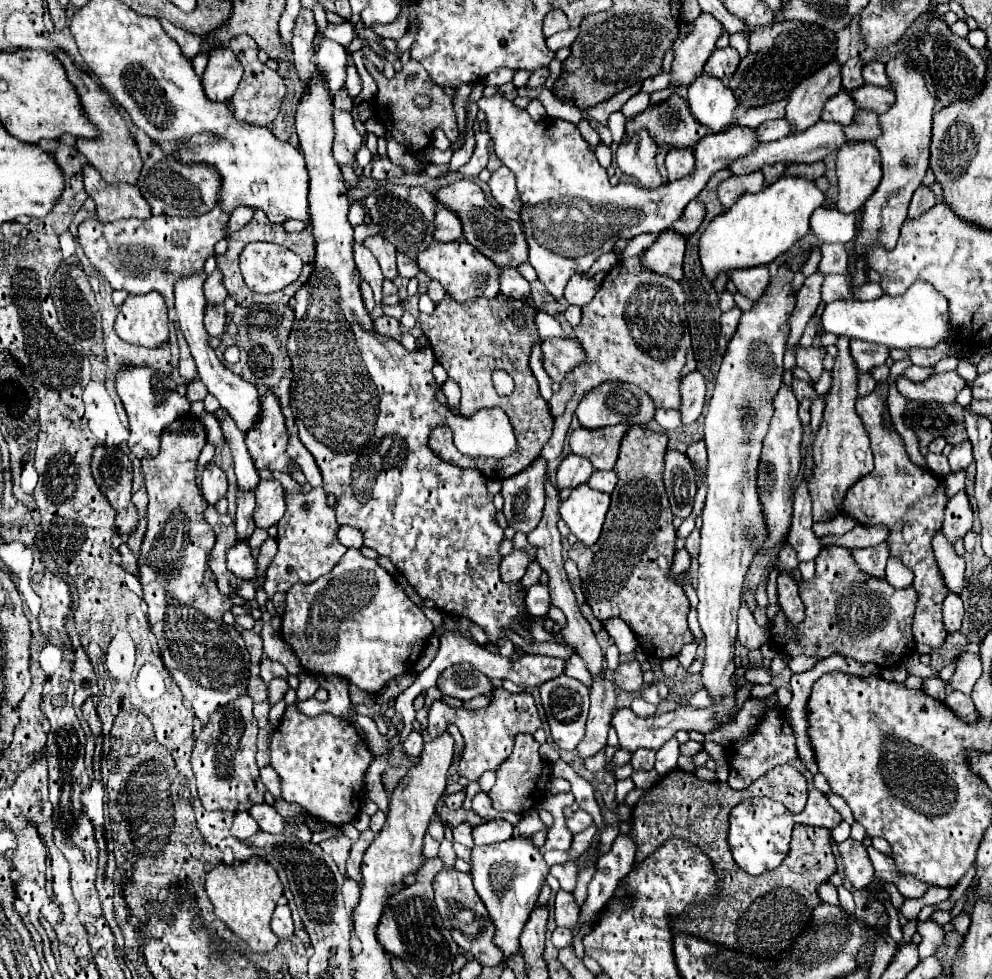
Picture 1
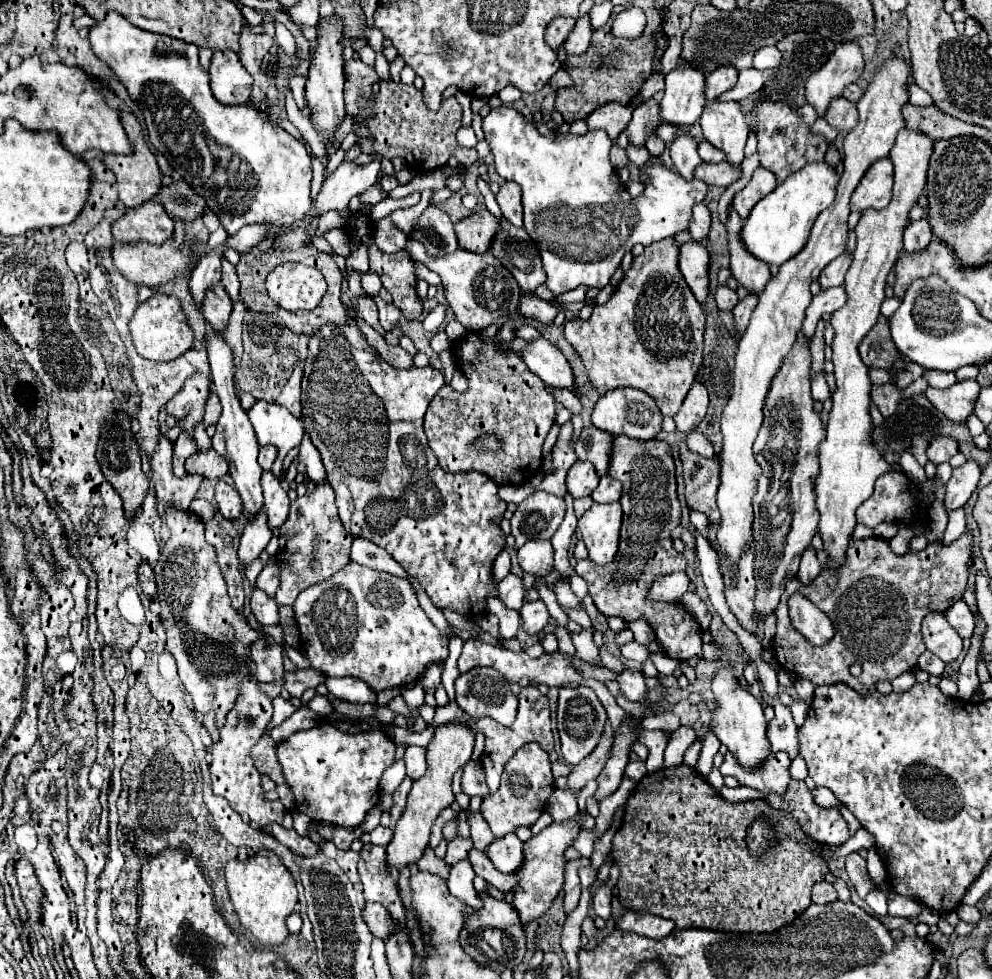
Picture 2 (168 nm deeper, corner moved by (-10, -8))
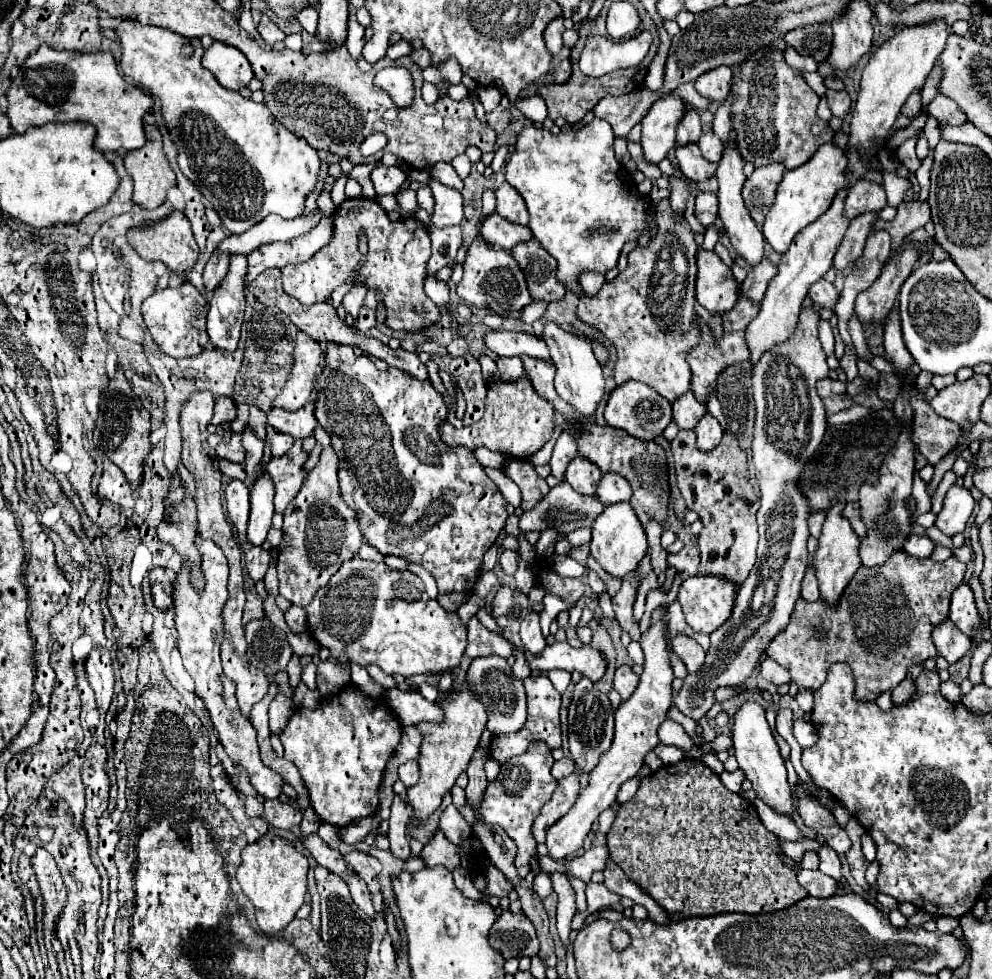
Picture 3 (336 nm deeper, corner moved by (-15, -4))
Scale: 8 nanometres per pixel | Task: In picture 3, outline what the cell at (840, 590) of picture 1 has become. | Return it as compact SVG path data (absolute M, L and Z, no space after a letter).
M893 552L891 558L879 568L859 568L855 578L845 588L839 606L831 608L823 600L805 602L799 600L791 614L791 622L785 632L781 632L767 648L767 654L789 670L791 680L799 690L815 692L835 662L845 662L853 670L857 682L857 700L877 700L883 692L893 690L907 676L907 668L911 664L921 664L931 656L937 656L935 644L931 640L931 632L937 624L945 622L949 616L949 598L951 592L963 582L965 564L961 564L955 556L945 562L933 562L931 558L919 560L907 556L907 552Z

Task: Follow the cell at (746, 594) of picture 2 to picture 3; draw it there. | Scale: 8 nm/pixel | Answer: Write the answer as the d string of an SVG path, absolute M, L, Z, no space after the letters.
M679 430L677 438L671 442L671 452L675 458L675 476L681 496L687 500L687 508L695 510L703 522L703 530L697 538L701 548L701 572L723 574L735 584L743 584L755 564L759 540L755 518L759 510L759 496L749 484L747 452L739 446L731 432L723 434L717 448L699 452L691 430Z

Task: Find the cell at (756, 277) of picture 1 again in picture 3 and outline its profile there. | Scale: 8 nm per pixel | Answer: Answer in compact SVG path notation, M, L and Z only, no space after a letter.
M731 132L731 144L729 148L725 150L723 154L723 160L719 162L719 168L715 172L717 180L719 180L719 218L723 222L723 228L725 228L725 234L729 236L731 244L735 246L737 254L743 256L747 260L749 266L755 266L763 256L765 256L765 238L761 234L761 230L755 226L755 222L751 220L745 204L743 204L743 198L741 198L741 188L743 188L743 182L745 182L745 174L743 174L743 160L741 160L741 154L735 146L735 136Z

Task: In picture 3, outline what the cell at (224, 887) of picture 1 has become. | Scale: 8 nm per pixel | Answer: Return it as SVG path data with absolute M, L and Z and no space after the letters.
M267 832L257 842L247 844L243 848L241 860L243 862L237 868L237 882L241 884L249 900L255 904L259 928L263 932L279 932L295 918L297 910L305 902L309 872L307 858L301 852L297 852L289 840Z

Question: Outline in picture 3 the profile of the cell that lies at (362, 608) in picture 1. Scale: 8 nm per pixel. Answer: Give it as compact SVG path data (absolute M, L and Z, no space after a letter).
M351 558L343 562L339 572L335 572L325 588L321 588L313 602L305 608L309 616L311 636L325 648L331 656L347 654L351 664L369 666L377 664L385 674L437 674L457 668L467 646L467 630L457 612L447 612L437 600L429 598L421 578L407 570L393 570L385 564L367 562L361 558Z

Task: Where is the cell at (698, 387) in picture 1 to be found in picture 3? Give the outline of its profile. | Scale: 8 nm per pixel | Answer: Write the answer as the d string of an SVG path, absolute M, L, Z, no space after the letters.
M685 392L673 404L673 420L679 426L679 430L693 430L695 424L705 414L705 408L707 406L701 404L701 402L697 402L691 392Z

